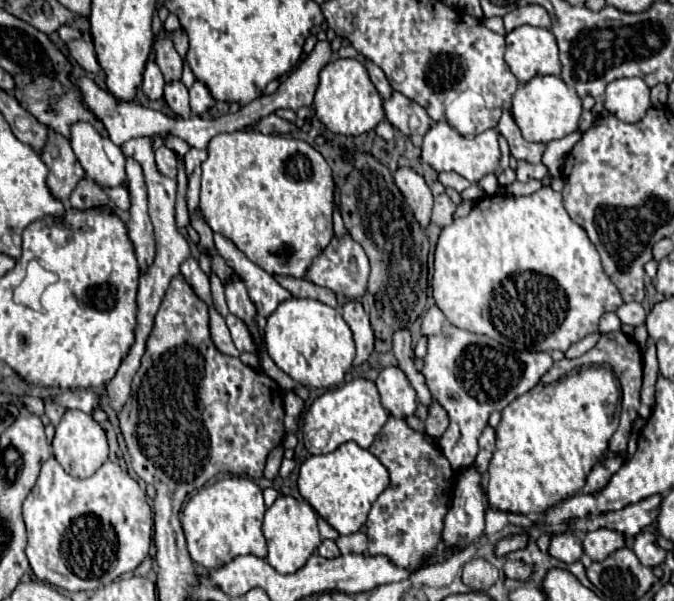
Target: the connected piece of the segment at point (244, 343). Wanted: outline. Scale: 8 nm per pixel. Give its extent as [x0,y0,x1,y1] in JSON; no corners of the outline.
[225,315,255,353]

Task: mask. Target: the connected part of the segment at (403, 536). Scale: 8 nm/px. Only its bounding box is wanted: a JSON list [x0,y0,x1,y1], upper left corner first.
[367,417,455,569]

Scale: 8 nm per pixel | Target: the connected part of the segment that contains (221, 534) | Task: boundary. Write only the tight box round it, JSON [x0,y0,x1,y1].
[181,475,267,569]

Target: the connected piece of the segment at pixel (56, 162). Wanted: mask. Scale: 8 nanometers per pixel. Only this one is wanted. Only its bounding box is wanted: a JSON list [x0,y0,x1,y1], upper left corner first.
[41,131,85,203]

